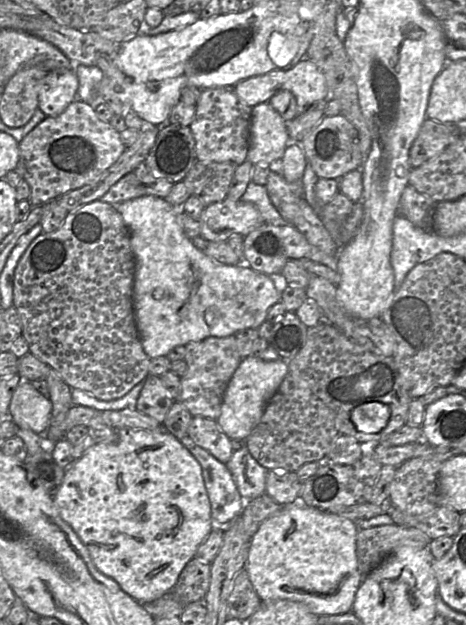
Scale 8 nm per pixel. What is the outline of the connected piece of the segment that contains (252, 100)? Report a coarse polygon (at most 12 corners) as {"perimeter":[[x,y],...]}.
{"perimeter":[[308,57],[234,86],[248,106],[292,92],[297,115],[329,98],[326,78]]}

